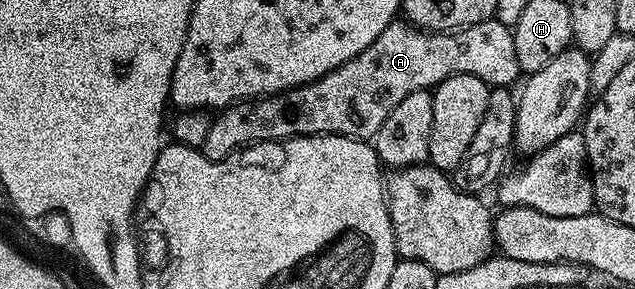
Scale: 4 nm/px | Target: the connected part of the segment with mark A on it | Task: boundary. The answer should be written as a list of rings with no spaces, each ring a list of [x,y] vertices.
[[[407,19],[391,21],[354,59],[342,63],[325,77],[312,81],[309,85],[299,85],[297,89],[287,89],[282,95],[257,97],[250,101],[237,101],[235,105],[217,112],[211,118],[209,134],[206,135],[202,152],[206,159],[221,161],[244,148],[245,145],[257,145],[260,141],[282,141],[290,137],[315,137],[333,133],[339,137],[357,137],[359,141],[368,141],[375,138],[376,133],[386,123],[386,115],[406,99],[414,91],[433,90],[446,79],[454,75],[474,75],[482,79],[490,87],[512,87],[515,81],[521,80],[518,54],[514,51],[514,35],[511,28],[495,19],[474,23],[470,27],[459,31],[445,31],[434,33],[427,29],[419,29]]]

